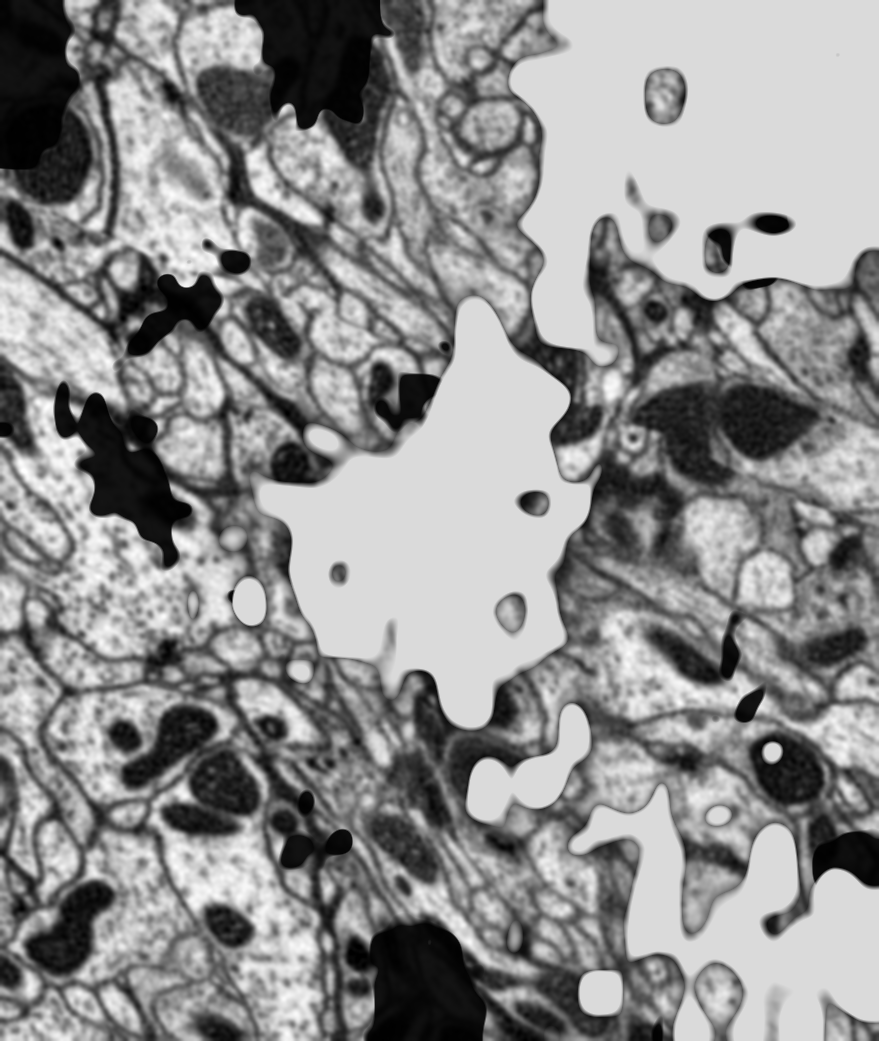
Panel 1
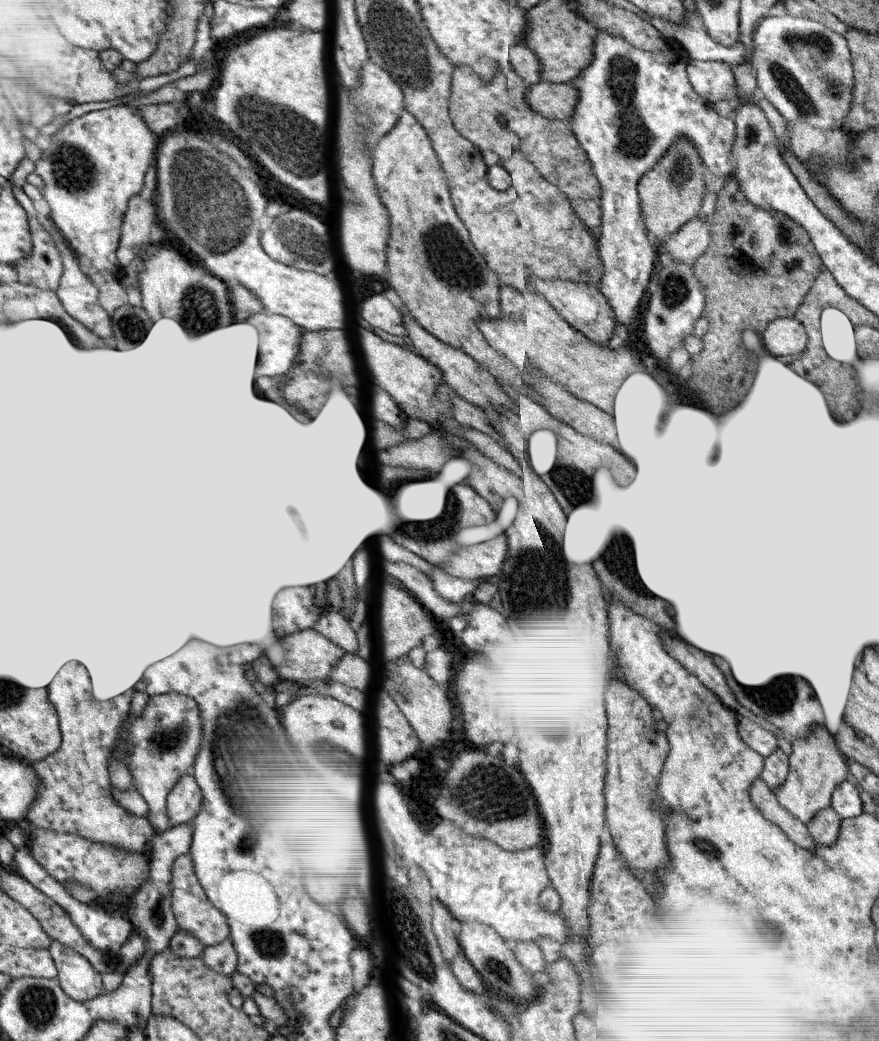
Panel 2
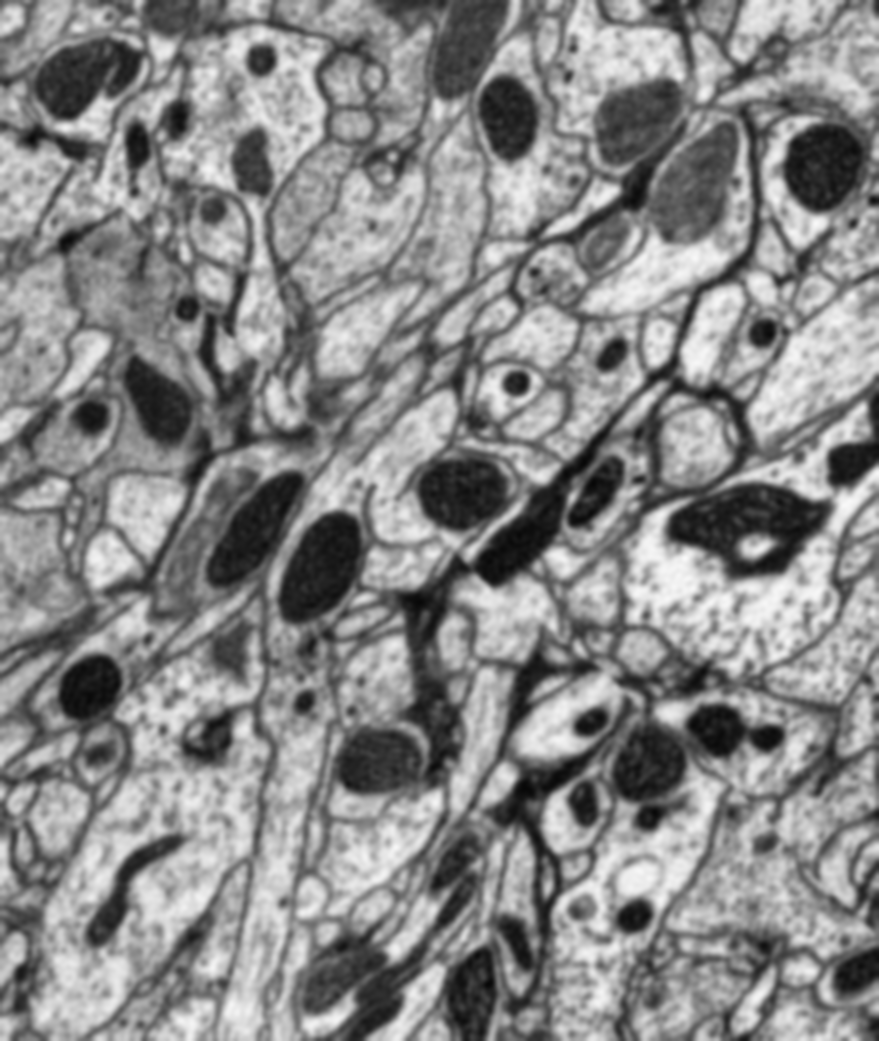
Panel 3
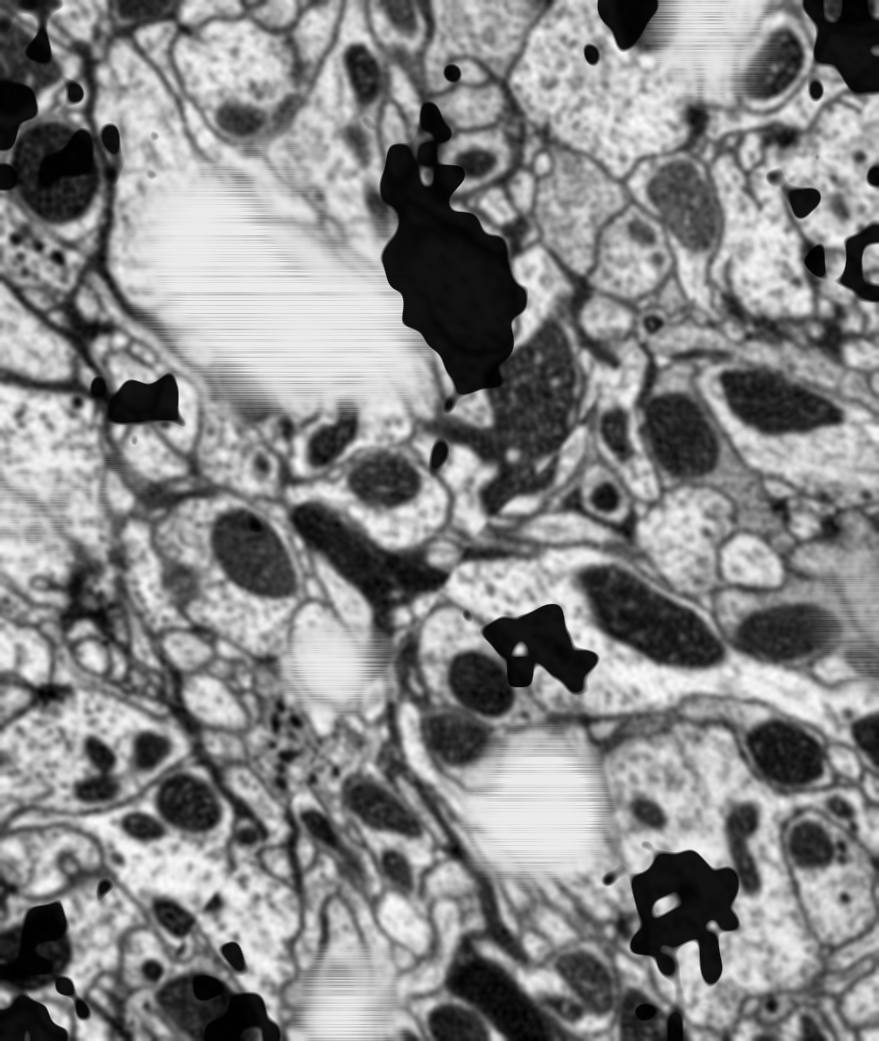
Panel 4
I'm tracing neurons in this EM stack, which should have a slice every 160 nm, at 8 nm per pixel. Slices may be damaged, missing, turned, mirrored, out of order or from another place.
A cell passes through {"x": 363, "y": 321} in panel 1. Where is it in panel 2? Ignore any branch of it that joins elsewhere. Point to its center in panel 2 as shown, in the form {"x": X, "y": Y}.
{"x": 377, "y": 311}

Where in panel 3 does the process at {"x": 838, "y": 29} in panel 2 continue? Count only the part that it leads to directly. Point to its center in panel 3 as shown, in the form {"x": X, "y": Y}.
{"x": 95, "y": 20}

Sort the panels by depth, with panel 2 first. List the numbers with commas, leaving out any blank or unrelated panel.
2, 3, 1, 4

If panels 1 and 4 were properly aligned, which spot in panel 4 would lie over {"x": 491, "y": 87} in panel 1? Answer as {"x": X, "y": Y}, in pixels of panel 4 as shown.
{"x": 496, "y": 106}

